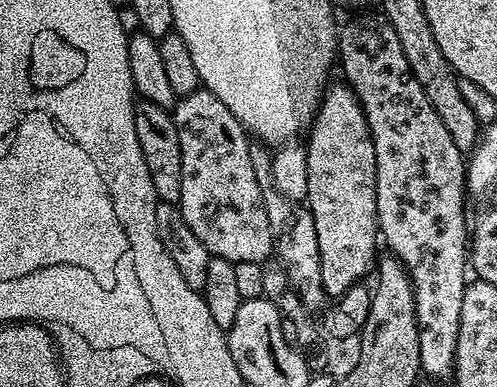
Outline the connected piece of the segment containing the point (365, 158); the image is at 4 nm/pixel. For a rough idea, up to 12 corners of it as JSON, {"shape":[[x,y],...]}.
{"shape":[[351,87],[306,139],[321,280],[364,281],[381,246],[375,153]]}

